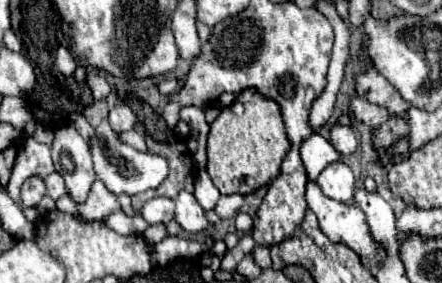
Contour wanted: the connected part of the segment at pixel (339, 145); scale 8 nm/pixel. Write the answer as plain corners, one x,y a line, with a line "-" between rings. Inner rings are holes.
335,123
331,127
331,143
341,155
351,155
357,149
357,139
351,125

